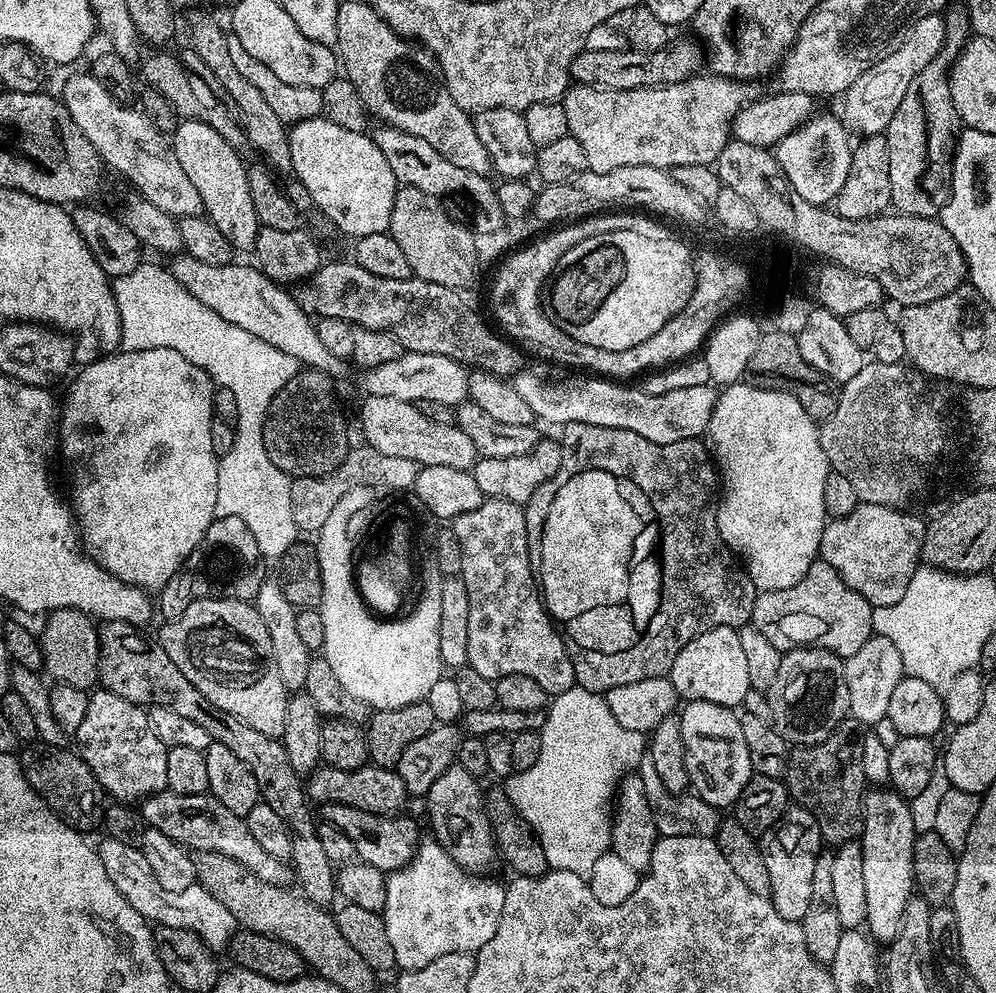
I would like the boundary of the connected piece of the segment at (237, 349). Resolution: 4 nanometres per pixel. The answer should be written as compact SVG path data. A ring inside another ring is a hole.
M142 262L138 270L130 270L130 274L122 274L112 280L112 293L118 302L118 314L122 334L120 348L125 352L146 350L147 348L165 348L178 350L182 358L194 362L202 371L206 372L213 383L221 384L233 391L237 400L238 422L234 425L234 445L229 453L219 457L218 470L218 497L215 503L216 517L240 518L246 526L250 526L254 540L258 543L261 557L278 560L282 554L294 544L299 537L294 514L291 513L290 486L292 485L289 473L286 473L270 461L266 452L264 440L265 416L268 413L270 402L300 369L300 363L292 355L286 354L269 343L258 342L253 344L245 337L241 328L234 328L230 322L218 318L214 310L202 306L194 294L190 294L176 279L167 267L159 268L156 264Z

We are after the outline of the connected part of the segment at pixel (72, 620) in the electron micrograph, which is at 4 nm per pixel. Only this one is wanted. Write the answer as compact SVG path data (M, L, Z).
M59 608L47 613L47 617L46 626L38 633L44 659L43 671L49 677L52 675L51 679L57 684L95 689L100 678L100 634L93 617L70 608Z

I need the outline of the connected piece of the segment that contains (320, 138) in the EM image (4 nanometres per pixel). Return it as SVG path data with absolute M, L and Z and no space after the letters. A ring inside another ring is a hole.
M317 118L291 125L288 141L291 175L300 179L299 187L307 194L313 209L316 207L338 231L351 238L388 231L398 185L394 170L390 170L371 135L342 130L334 122Z

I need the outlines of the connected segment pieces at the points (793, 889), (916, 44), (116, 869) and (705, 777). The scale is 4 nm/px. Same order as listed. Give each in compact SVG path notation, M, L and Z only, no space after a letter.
M799 806L789 807L784 817L769 832L759 837L760 849L770 873L772 905L782 918L801 921L810 906L810 882L814 882L814 862L820 857L822 841L814 814Z
M929 14L918 18L913 22L904 37L903 42L894 50L894 54L886 54L878 66L870 66L854 86L850 86L843 93L844 113L842 119L853 133L860 132L861 137L879 136L887 133L890 118L894 118L894 110L902 106L902 98L906 98L906 90L916 83L918 74L934 62L934 58L944 48L946 38L946 26L944 16L940 14Z
M107 838L101 839L98 851L102 858L102 867L106 869L106 875L110 882L118 889L118 894L138 910L145 920L156 926L174 926L178 930L190 930L198 934L204 945L213 950L224 950L228 947L232 933L237 931L238 925L234 914L210 894L202 885L194 883L186 886L186 890L162 890L158 878L154 878L154 870L150 870L150 862L141 854L139 847L126 842L118 842Z
M701 700L687 701L678 715L682 722L682 746L686 746L686 770L691 791L717 810L731 809L742 790L746 790L746 782L750 782L754 775L739 715L721 704Z

